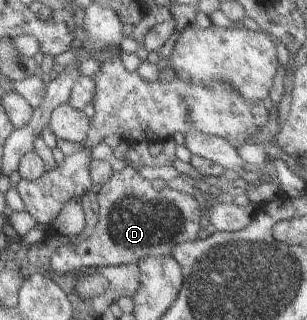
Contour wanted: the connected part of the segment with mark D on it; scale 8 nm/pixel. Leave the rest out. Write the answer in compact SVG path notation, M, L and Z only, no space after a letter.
M128 162L123 170L114 172L95 190L98 202L97 224L86 240L76 240L74 243L64 240L52 244L53 254L49 256L49 266L53 275L72 274L74 270L81 270L83 273L83 269L92 267L136 264L140 258L151 255L169 256L174 244L195 240L195 236L197 236L203 223L198 202L193 196L167 187L160 190L153 189L150 181L143 179L134 166Z

